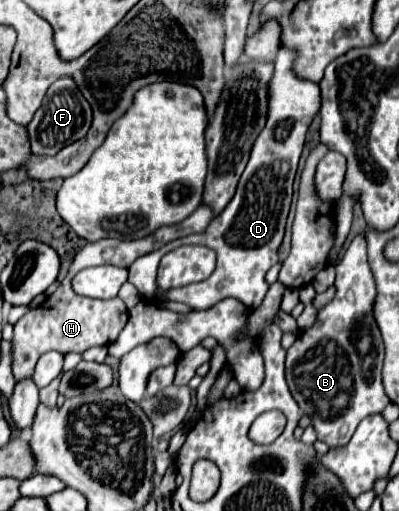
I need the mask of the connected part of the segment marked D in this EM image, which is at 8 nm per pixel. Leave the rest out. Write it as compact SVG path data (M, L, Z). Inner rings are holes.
M288 47L278 49L274 77L270 81L268 121L252 147L250 161L226 209L214 218L204 233L186 235L168 245L162 245L160 249L146 253L144 257L138 257L128 267L128 281L136 285L142 299L154 299L160 287L162 291L172 289L166 293L166 299L180 301L190 307L208 309L210 303L216 303L224 297L236 297L246 307L260 307L268 291L268 283L264 275L272 265L279 262L278 249L284 237L284 225L286 225L286 217L288 217L288 209L292 201L292 183L294 183L298 159L304 147L304 137L314 115L320 111L320 105L322 105L320 87L308 79L300 79L292 71L294 59L296 59L294 49L288 49ZM157 270L158 285L156 283ZM182 285L188 285L188 287L182 287ZM174 287L180 287L180 289L174 289Z

